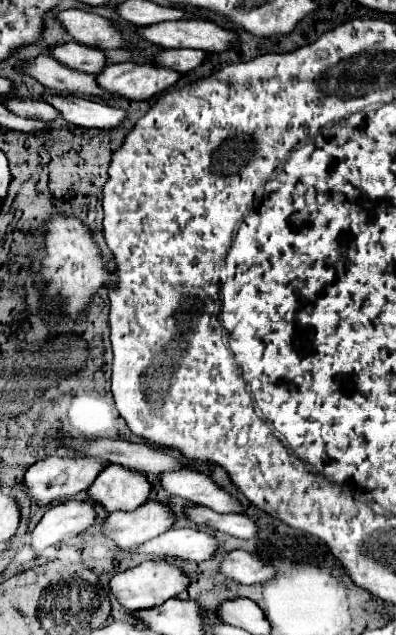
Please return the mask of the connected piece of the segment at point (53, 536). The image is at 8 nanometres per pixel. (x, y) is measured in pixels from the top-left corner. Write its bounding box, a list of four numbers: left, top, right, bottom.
[31,500,97,554]

